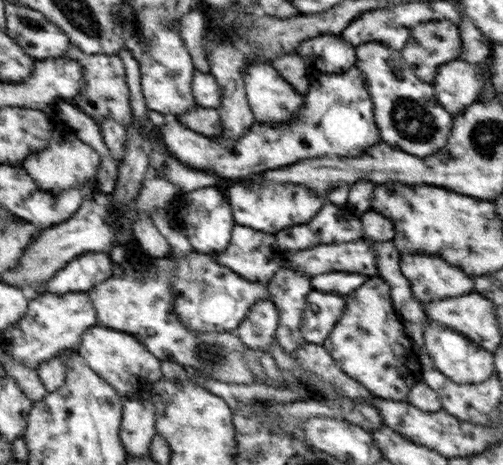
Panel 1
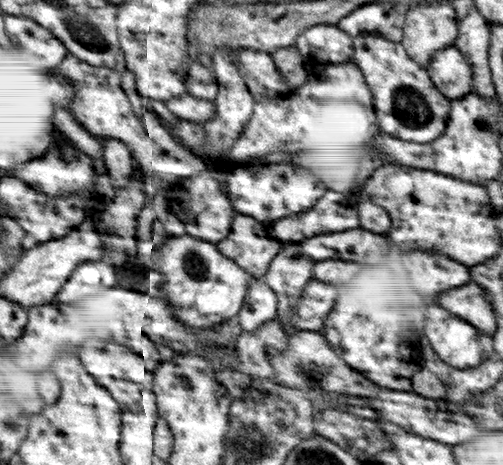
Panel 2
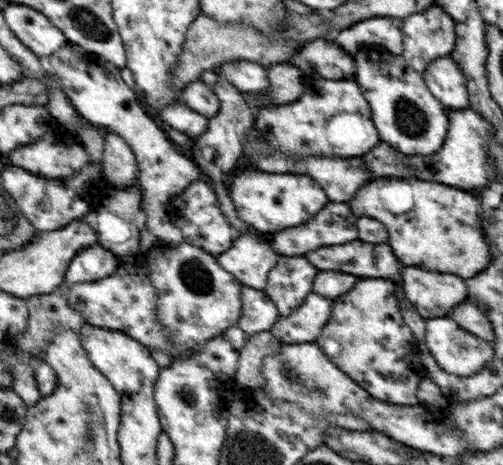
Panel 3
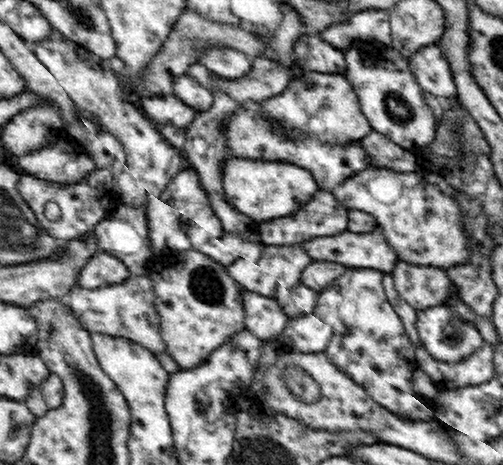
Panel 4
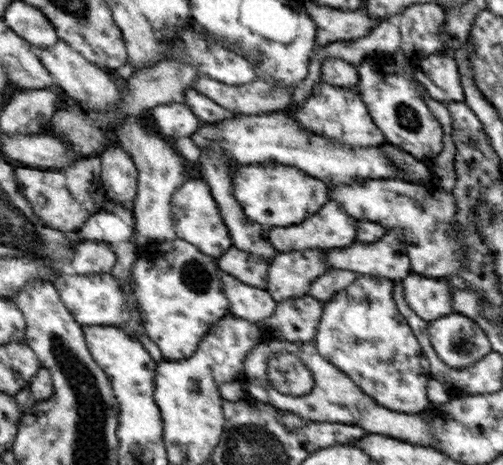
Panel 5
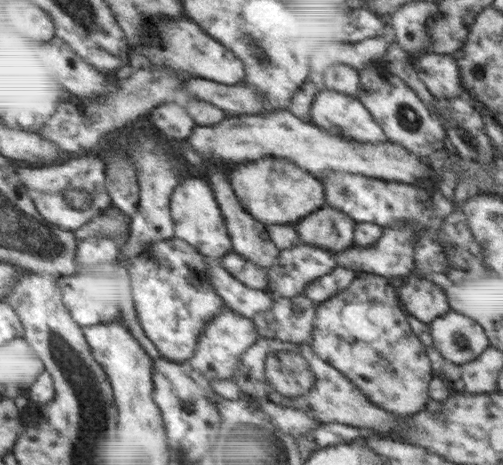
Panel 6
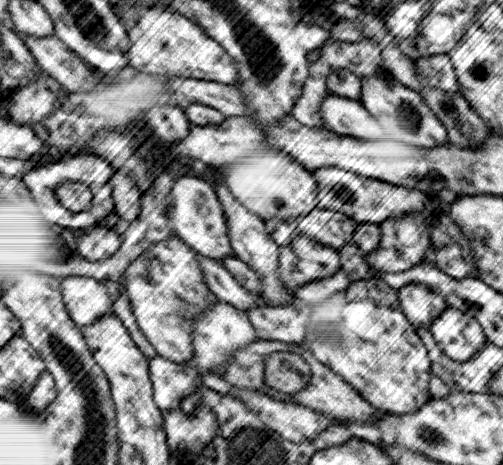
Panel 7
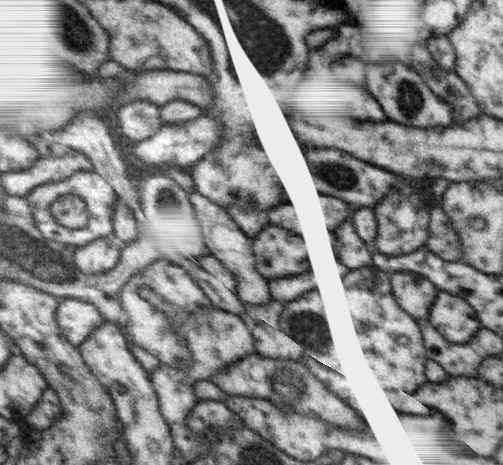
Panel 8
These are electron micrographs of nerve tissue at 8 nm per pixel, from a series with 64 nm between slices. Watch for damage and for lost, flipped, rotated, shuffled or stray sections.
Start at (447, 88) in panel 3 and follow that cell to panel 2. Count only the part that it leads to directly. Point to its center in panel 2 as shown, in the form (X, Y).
(449, 69)

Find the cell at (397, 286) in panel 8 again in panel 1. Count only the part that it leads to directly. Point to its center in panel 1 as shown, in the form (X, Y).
(433, 279)

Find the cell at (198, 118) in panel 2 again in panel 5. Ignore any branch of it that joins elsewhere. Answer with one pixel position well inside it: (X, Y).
(175, 120)

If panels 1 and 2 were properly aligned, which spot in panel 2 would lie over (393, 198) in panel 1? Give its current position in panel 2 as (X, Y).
(393, 186)

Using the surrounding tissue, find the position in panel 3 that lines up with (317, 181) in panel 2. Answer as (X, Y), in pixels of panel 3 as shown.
(317, 193)

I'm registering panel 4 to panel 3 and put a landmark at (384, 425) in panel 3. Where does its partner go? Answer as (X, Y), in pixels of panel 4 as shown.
(394, 434)

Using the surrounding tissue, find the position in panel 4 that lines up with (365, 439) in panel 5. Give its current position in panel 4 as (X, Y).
(375, 448)

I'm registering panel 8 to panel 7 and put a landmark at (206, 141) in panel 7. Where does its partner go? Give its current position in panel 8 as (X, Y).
(178, 138)

